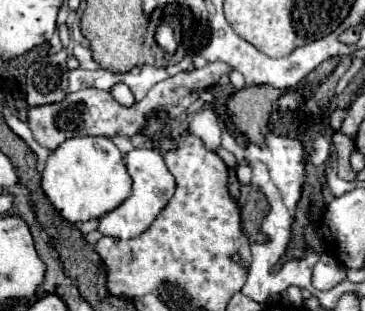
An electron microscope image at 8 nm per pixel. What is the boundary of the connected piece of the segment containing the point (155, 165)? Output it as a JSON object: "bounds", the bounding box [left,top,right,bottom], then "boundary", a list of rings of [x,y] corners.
{"bounds":[98,147,176,239],"boundary":[[[138,147],[130,151],[126,155],[126,167],[134,181],[132,195],[120,207],[100,217],[100,227],[98,227],[102,235],[110,235],[116,239],[132,239],[144,233],[152,225],[152,221],[160,215],[160,211],[166,207],[166,203],[172,199],[174,189],[176,189],[174,175],[168,171],[162,153],[154,147]]]}

